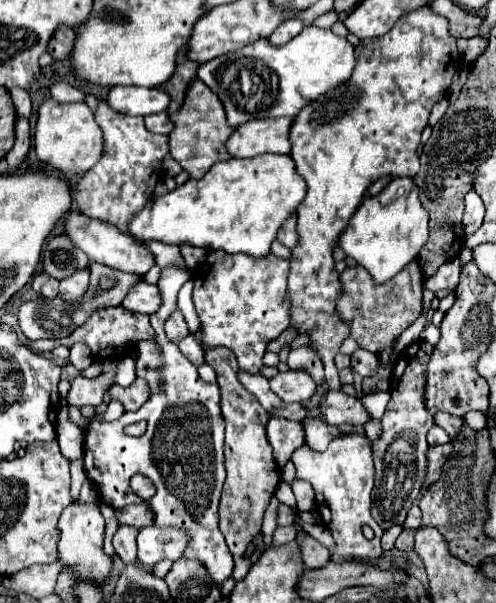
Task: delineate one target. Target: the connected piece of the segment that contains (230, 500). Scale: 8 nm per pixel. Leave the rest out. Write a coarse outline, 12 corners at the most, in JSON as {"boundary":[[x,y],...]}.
{"boundary":[[203,348],[217,372],[227,480],[219,528],[247,576],[245,550],[281,480],[269,414],[237,380],[229,348]]}

